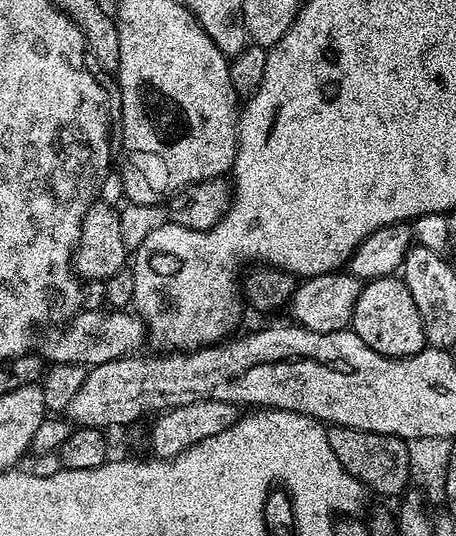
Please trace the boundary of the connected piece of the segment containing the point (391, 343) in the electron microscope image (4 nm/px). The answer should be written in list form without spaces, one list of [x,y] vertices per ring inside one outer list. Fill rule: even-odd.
[[[396,275],[379,277],[361,288],[358,303],[354,303],[350,328],[366,347],[378,351],[383,357],[409,357],[426,345],[422,315],[418,315],[418,307],[406,283]]]

